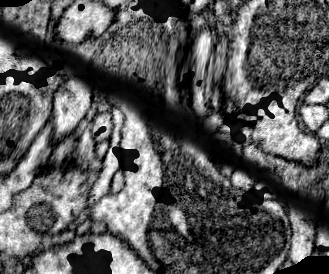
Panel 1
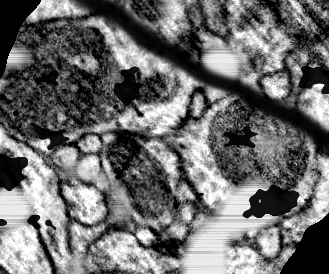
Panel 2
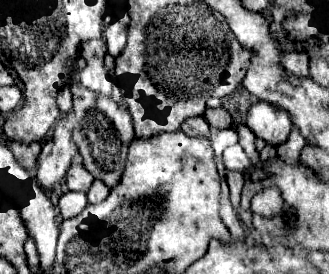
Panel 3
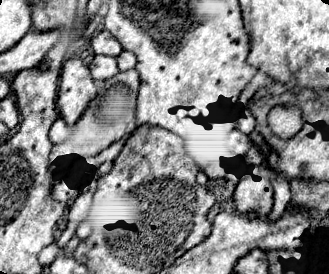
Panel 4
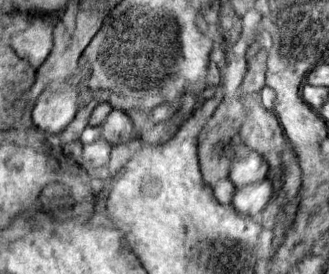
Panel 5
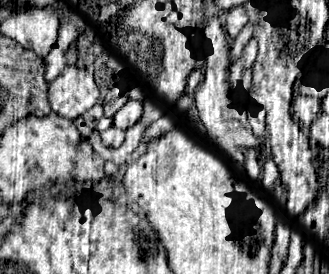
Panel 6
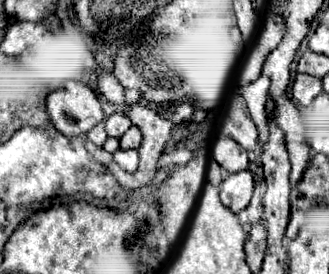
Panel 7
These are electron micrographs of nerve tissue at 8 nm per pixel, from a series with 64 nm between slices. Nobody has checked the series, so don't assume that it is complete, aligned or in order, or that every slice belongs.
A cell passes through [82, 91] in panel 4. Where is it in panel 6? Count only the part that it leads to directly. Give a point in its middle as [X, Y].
[226, 123]

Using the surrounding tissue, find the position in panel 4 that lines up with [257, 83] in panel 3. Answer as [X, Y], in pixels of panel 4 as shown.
[228, 220]

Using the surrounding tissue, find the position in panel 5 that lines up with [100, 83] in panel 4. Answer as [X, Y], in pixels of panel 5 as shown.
[246, 154]

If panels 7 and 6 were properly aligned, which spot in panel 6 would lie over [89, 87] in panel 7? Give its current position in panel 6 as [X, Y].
[87, 69]

